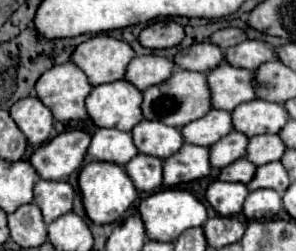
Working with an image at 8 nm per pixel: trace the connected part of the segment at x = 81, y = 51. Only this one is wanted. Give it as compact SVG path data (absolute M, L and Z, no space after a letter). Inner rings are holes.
M96 35L80 43L72 61L88 75L92 85L112 83L126 75L126 65L136 57L134 49L110 35Z

